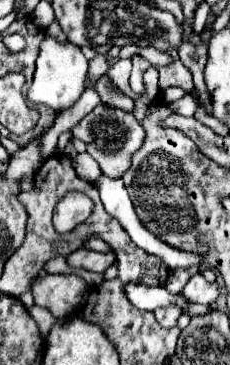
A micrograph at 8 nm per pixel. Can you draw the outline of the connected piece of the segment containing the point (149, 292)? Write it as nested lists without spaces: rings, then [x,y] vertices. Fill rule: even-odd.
[[[127,285],[125,293],[129,297],[129,301],[139,307],[139,309],[147,309],[147,311],[155,311],[157,307],[179,307],[181,311],[189,309],[189,303],[185,303],[185,299],[181,299],[181,295],[173,295],[169,293],[165,287],[141,287],[141,285]]]

